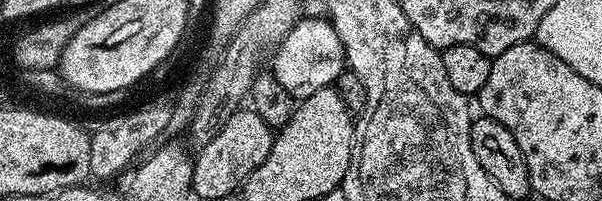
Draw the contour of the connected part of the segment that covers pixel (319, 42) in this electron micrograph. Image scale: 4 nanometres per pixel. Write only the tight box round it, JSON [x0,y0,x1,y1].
[270,16,345,100]

